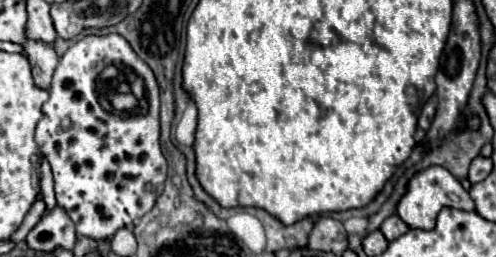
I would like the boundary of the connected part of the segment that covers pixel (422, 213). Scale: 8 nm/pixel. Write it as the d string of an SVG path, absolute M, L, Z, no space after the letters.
M434 165L434 167L428 167L426 171L414 175L414 179L408 185L406 195L398 203L398 215L412 229L432 229L436 223L436 215L442 207L456 207L462 211L474 211L474 201L470 199L468 191L460 185L460 181L450 171Z

